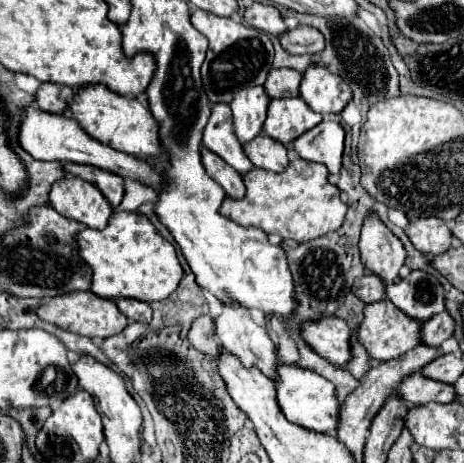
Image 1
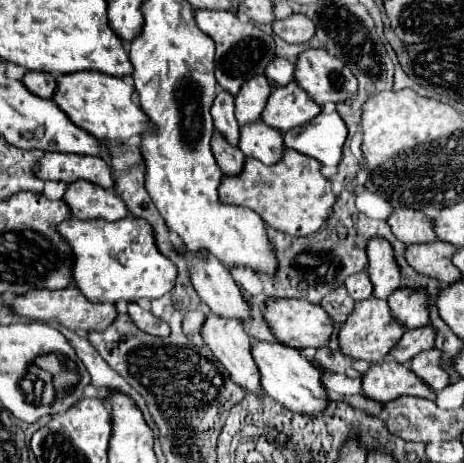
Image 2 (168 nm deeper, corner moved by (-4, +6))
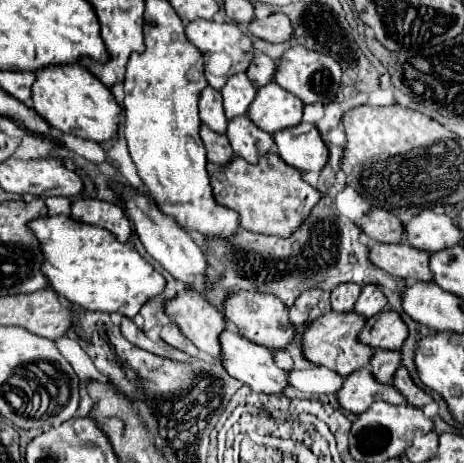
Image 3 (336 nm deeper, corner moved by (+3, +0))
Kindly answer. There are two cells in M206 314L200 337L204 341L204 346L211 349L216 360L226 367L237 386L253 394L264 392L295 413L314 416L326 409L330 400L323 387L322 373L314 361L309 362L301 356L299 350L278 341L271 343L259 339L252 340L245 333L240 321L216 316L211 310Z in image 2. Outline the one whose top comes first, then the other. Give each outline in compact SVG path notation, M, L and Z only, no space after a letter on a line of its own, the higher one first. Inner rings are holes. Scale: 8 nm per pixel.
M211 310L208 311L205 317L204 325L200 330L200 337L204 341L204 346L211 349L216 360L219 360L222 365L230 373L233 382L237 386L241 386L245 392L252 392L253 394L260 394L262 392L259 368L253 357L251 356L252 339L245 333L242 327L242 322L226 317L216 316Z
M252 340L251 356L253 357L257 368L259 368L259 377L264 392L273 400L277 401L285 408L295 413L303 413L307 416L322 412L330 402L325 389L319 367L314 361L301 356L299 350L287 347L282 343Z

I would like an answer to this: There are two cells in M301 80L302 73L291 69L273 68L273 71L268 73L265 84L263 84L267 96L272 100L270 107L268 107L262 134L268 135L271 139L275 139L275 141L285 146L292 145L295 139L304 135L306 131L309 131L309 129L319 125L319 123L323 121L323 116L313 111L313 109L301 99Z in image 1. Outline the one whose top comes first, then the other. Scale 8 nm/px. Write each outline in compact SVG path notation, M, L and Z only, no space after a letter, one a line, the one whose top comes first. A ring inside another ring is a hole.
M273 68L269 72L263 88L272 100L300 97L302 73L291 69Z
M301 96L274 99L268 107L262 134L289 146L321 121L323 116L313 111Z

